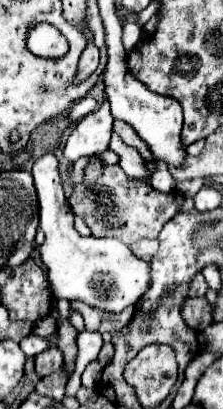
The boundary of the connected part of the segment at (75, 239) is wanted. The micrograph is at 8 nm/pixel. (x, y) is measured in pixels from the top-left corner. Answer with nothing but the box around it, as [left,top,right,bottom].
[33,153,151,315]

